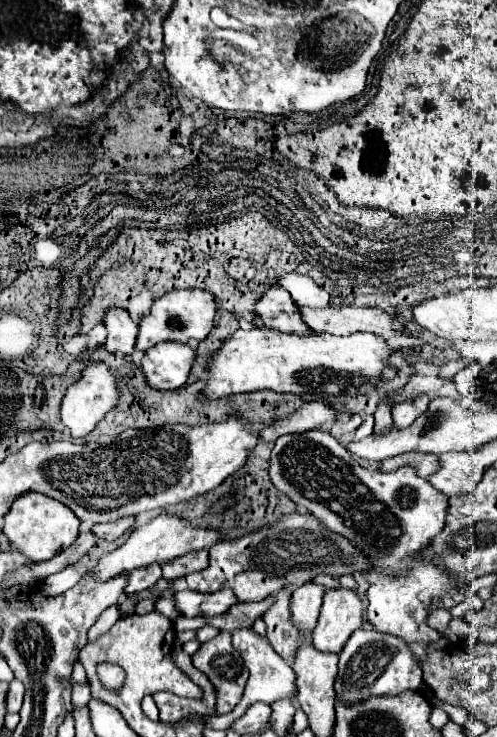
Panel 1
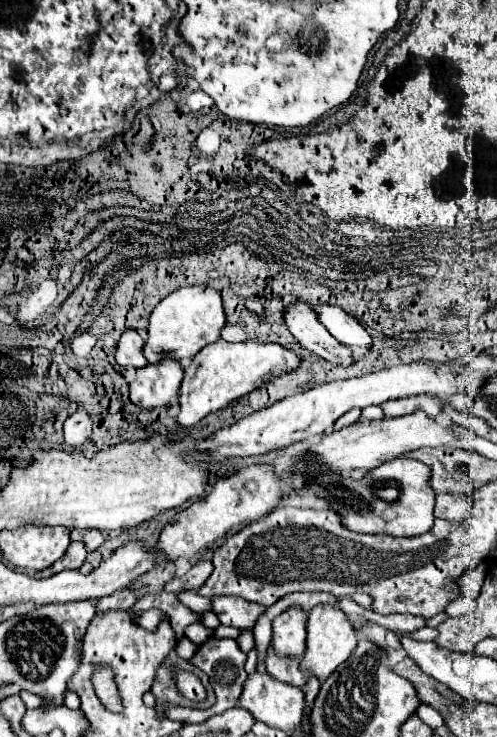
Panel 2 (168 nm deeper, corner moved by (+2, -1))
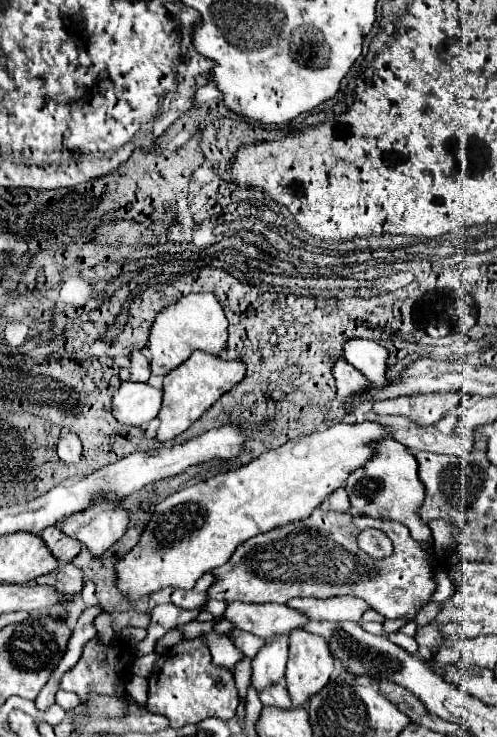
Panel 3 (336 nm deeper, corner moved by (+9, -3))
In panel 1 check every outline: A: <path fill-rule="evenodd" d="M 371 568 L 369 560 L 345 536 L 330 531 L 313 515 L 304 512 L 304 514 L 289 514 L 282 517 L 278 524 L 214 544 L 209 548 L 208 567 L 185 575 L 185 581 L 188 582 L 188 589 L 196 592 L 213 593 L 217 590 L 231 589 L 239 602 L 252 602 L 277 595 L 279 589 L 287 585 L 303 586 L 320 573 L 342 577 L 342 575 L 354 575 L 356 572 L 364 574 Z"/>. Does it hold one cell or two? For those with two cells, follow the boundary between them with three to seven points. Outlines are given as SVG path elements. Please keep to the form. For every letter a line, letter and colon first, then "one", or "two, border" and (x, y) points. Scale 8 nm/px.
A: one

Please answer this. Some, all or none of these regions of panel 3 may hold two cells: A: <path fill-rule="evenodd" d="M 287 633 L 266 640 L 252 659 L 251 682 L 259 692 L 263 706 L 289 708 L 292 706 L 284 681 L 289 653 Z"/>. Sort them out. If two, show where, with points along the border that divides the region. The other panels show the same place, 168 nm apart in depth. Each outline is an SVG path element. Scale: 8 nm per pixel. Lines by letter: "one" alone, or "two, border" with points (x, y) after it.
A: two, border (283, 680), (272, 682), (259, 692)

